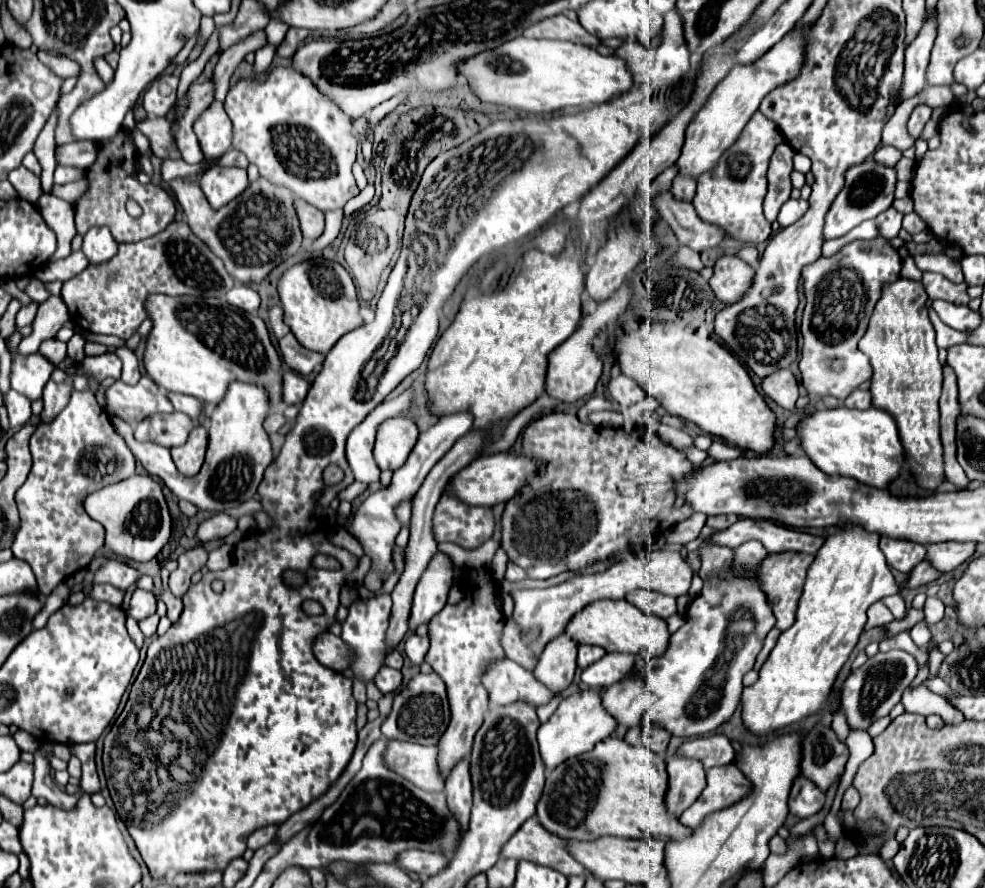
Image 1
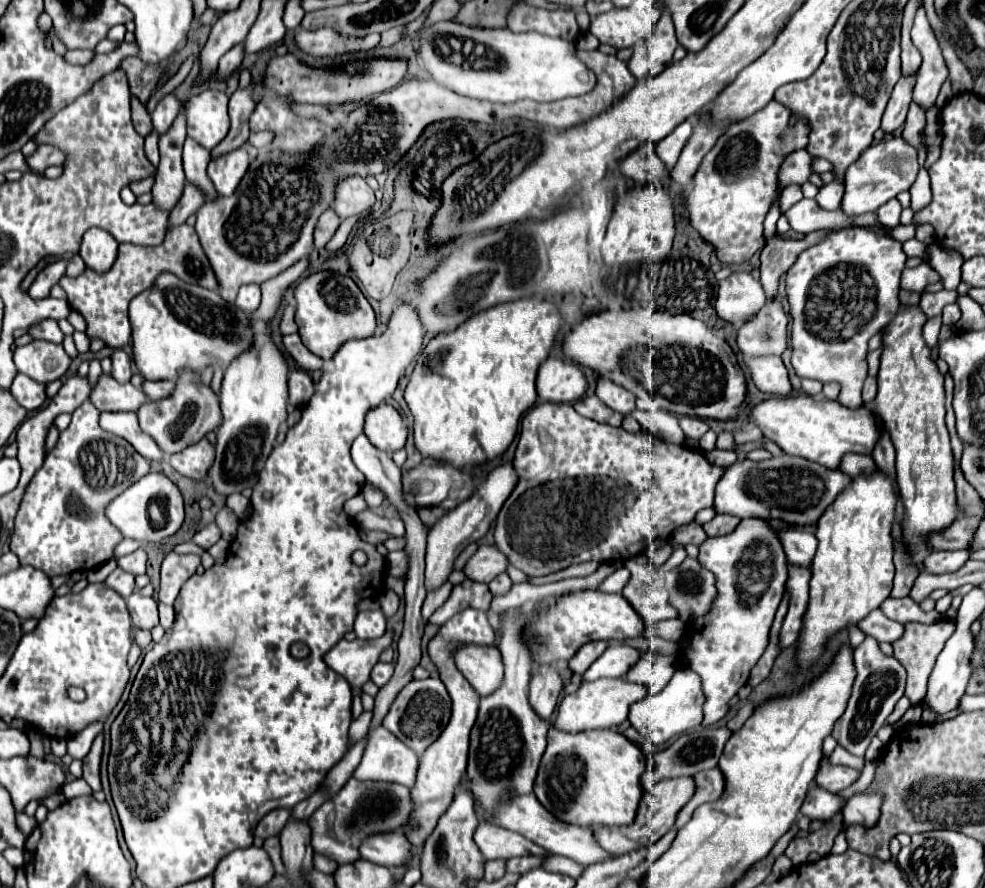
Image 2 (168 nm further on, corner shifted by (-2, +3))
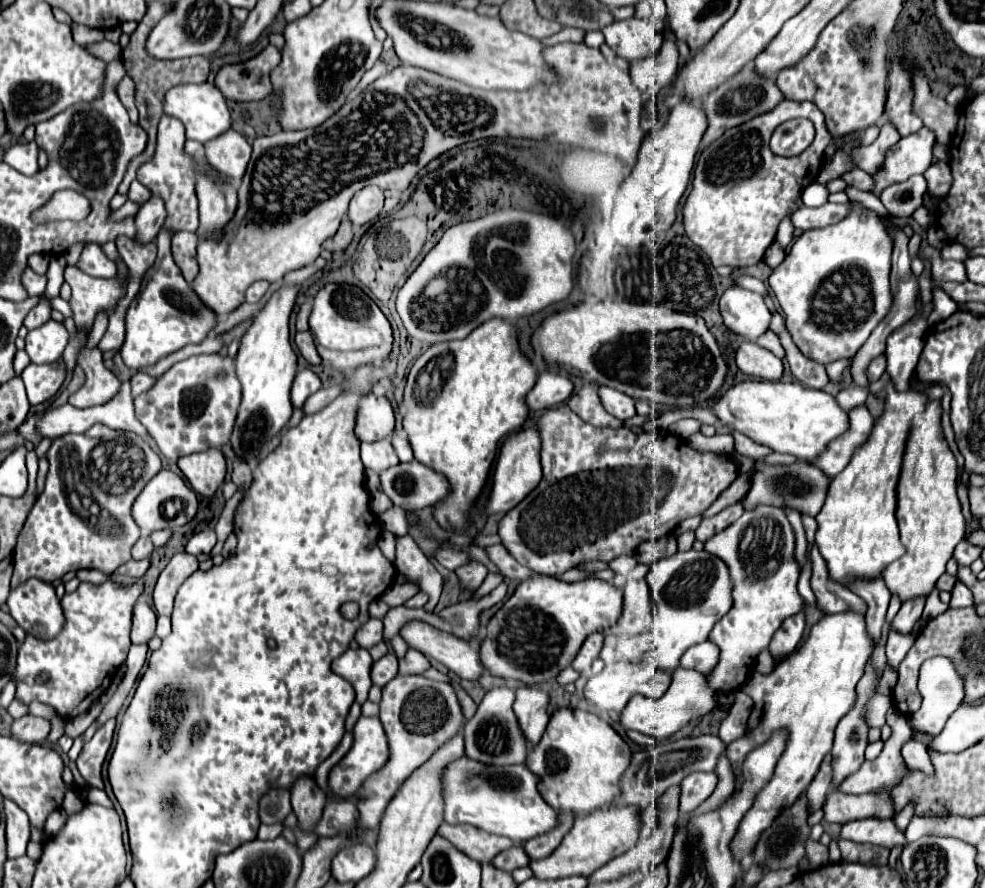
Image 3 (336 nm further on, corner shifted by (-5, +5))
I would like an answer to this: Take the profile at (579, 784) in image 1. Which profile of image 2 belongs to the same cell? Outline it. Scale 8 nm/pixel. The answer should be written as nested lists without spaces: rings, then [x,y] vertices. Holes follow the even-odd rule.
[[[549,727],[547,733],[547,749],[541,757],[541,765],[537,771],[533,793],[551,811],[557,819],[571,825],[629,825],[635,819],[635,811],[643,797],[643,785],[639,783],[639,775],[645,771],[645,755],[633,745],[625,735],[613,729],[591,729],[579,733],[565,733],[555,727]]]

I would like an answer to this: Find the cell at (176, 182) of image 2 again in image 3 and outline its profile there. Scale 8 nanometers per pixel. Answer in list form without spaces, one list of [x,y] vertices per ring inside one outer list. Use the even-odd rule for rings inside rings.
[[[150,197],[140,211],[136,213],[136,229],[138,229],[138,243],[150,243],[162,229],[166,219],[166,207],[162,197]]]

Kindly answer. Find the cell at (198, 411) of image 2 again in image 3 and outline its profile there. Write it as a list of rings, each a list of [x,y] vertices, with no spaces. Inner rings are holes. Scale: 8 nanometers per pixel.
[[[196,355],[168,369],[154,389],[134,399],[134,407],[138,421],[148,429],[162,455],[170,461],[178,461],[184,455],[228,443],[240,405],[240,393],[232,359],[220,355]]]

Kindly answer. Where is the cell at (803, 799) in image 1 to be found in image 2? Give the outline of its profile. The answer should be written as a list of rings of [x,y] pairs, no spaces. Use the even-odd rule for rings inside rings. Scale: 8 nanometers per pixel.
[[[811,787],[805,803],[801,805],[801,813],[807,815],[809,819],[827,821],[833,815],[837,815],[845,807],[845,803],[847,803],[847,799],[843,799],[839,795],[833,795],[821,787]]]

